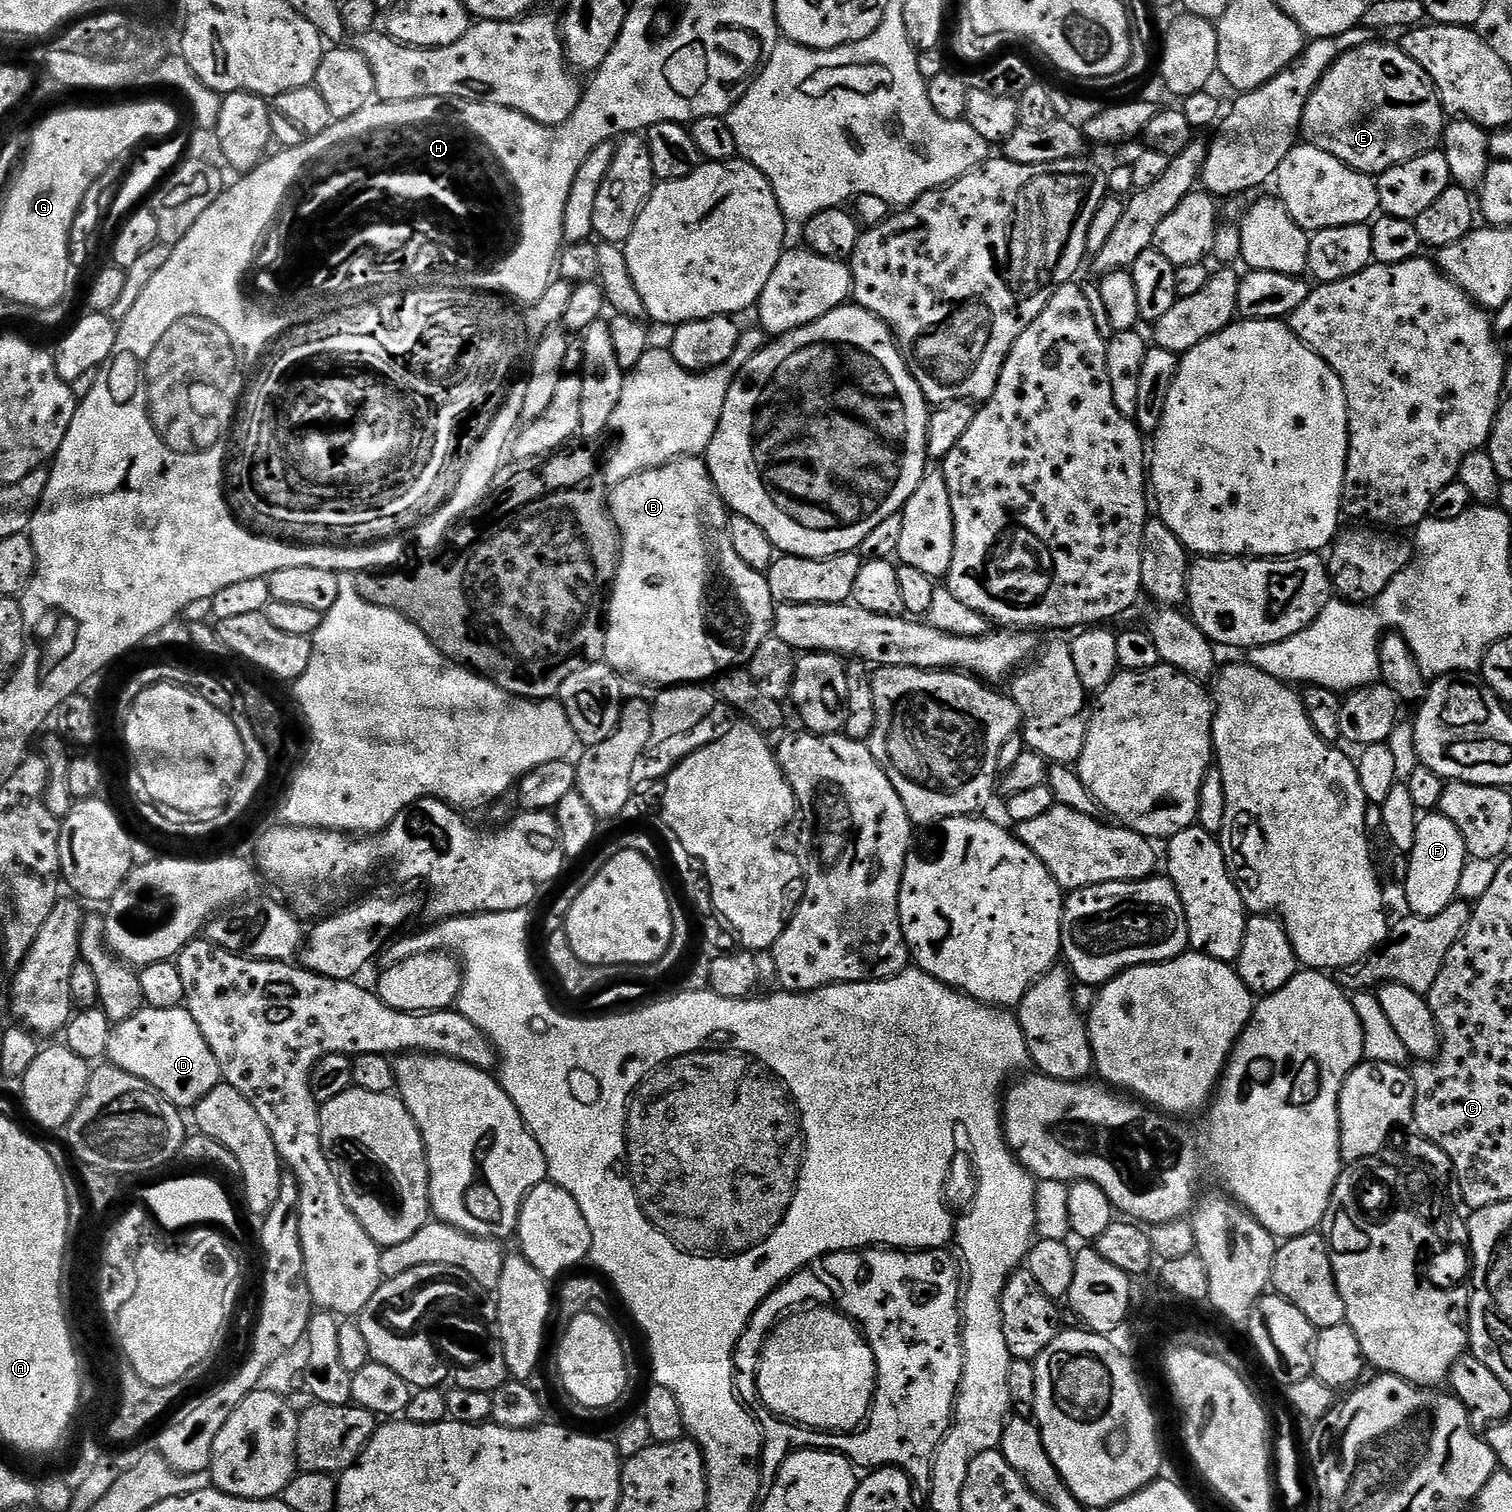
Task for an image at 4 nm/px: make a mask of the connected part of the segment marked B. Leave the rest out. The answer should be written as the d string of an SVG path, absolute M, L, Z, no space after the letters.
M682 456L668 464L660 465L645 472L636 472L630 478L619 481L612 493L606 496L608 510L612 521L620 531L620 565L616 571L616 579L610 585L612 601L606 604L606 627L604 629L604 660L621 677L633 676L636 680L645 680L648 684L658 686L695 685L697 682L711 681L722 672L733 668L744 668L751 665L752 655L762 646L772 632L774 601L770 594L767 575L742 562L734 550L734 542L730 542L728 518L730 509L720 497L714 486L707 463L700 456Z

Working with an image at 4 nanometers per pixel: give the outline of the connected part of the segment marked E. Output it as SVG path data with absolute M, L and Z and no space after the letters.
M1373 42L1338 58L1321 78L1304 108L1302 136L1307 143L1334 154L1334 158L1354 170L1379 174L1418 154L1433 151L1441 143L1445 123L1446 113L1430 74L1395 43Z

